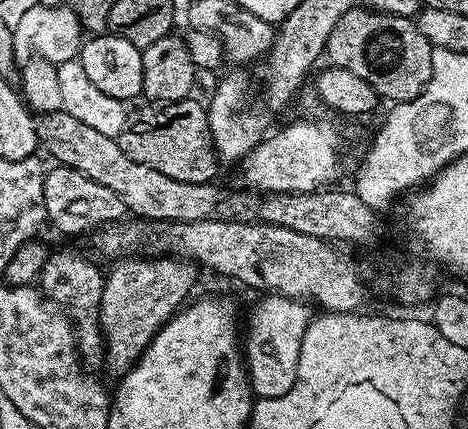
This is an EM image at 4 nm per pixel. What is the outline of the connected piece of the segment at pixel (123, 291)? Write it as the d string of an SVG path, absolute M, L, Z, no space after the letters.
M120 257L112 268L107 268L102 289L100 306L100 327L104 331L104 361L107 370L112 370L116 377L123 377L136 362L140 354L154 341L169 319L185 306L188 294L196 283L197 264L179 257Z

